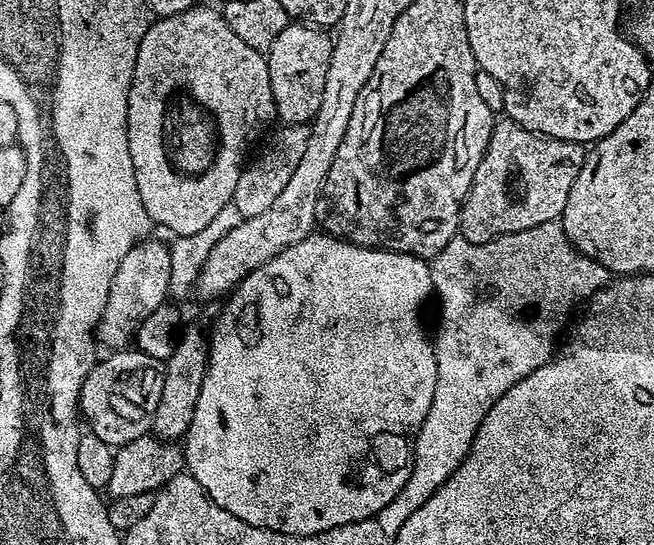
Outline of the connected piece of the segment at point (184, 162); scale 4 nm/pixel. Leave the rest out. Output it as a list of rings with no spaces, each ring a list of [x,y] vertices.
[[[197,6],[182,10],[182,14],[153,19],[140,39],[128,91],[130,162],[134,162],[134,182],[138,182],[142,206],[146,206],[153,225],[160,227],[161,224],[173,237],[205,229],[222,206],[232,203],[238,174],[249,155],[248,143],[260,131],[263,133],[269,127],[268,119],[275,116],[276,103],[270,90],[265,53],[246,46],[246,42],[226,26],[217,9],[215,12],[212,8]]]

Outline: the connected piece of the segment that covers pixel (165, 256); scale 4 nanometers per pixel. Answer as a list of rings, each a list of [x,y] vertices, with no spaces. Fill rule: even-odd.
[[[145,238],[129,249],[114,274],[114,282],[110,282],[104,313],[96,323],[94,333],[95,339],[103,347],[105,344],[108,350],[127,349],[133,343],[136,325],[146,318],[146,314],[158,310],[158,306],[169,299],[169,245],[165,241],[152,239]]]

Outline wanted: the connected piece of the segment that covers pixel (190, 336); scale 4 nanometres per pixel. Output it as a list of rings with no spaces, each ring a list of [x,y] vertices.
[[[185,327],[179,333],[174,354],[164,365],[164,385],[161,400],[153,412],[151,431],[162,440],[183,441],[194,422],[194,406],[202,394],[202,378],[208,369],[208,342],[205,329]]]

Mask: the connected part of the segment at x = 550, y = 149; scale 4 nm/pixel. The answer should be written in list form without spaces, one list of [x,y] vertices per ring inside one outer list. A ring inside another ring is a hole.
[[[507,118],[501,119],[501,121],[501,124],[499,121],[499,123],[493,127],[488,149],[484,151],[482,162],[478,166],[476,173],[474,173],[474,182],[470,186],[468,197],[465,198],[464,204],[460,207],[460,226],[458,232],[459,235],[463,236],[464,239],[471,242],[471,244],[481,244],[487,240],[492,240],[495,236],[505,236],[506,234],[517,232],[518,230],[530,230],[534,226],[542,226],[542,222],[550,222],[551,220],[559,221],[566,206],[566,198],[570,198],[570,186],[574,186],[574,178],[578,178],[578,170],[584,161],[586,148],[583,144],[575,144],[569,140],[559,140],[558,138],[550,138],[549,136],[538,134],[537,132],[531,132]]]

